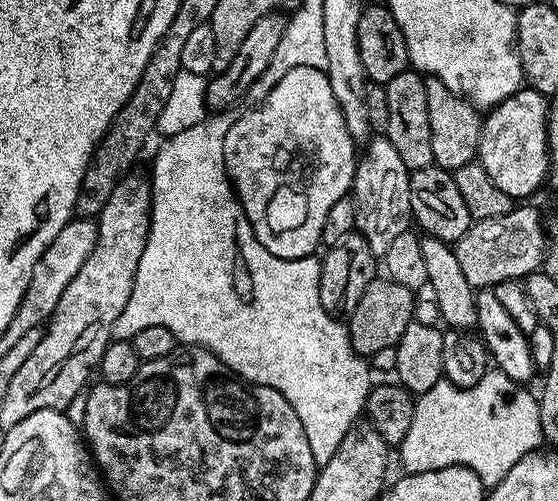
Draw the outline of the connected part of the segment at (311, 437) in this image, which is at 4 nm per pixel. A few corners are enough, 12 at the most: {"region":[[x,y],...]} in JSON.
{"region":[[232,109],[167,136],[111,334],[166,325],[278,389],[323,465],[374,380],[224,167]]}

